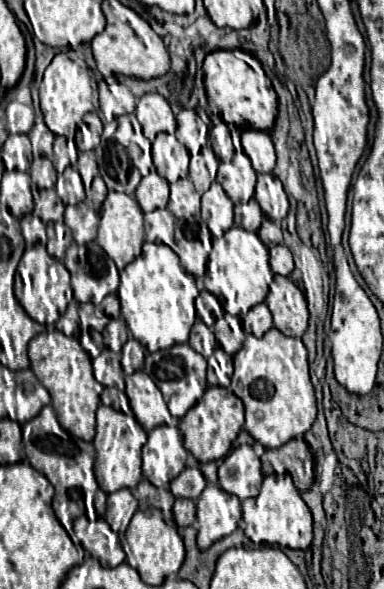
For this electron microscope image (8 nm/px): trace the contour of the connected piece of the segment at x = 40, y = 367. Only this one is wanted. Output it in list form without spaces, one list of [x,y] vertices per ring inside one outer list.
[[[47,330],[43,334],[37,334],[29,342],[29,360],[31,360],[31,370],[51,394],[53,400],[51,404],[55,408],[59,424],[69,434],[75,434],[77,438],[91,442],[95,436],[95,412],[101,404],[99,396],[104,387],[95,380],[91,358],[81,348],[79,340],[73,336],[65,336],[59,330]]]

